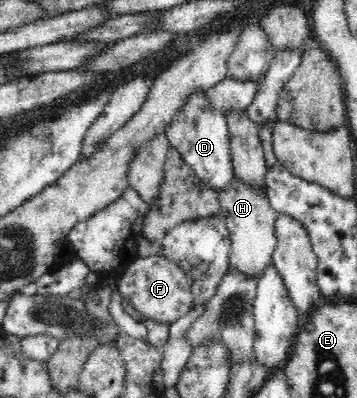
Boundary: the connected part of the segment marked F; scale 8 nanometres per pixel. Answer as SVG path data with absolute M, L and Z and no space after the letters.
M163 254L137 256L124 273L115 279L118 293L122 295L122 298L129 296L131 305L135 307L135 311L143 315L143 319L147 317L170 325L193 309L191 283L185 271L177 263L165 258Z

